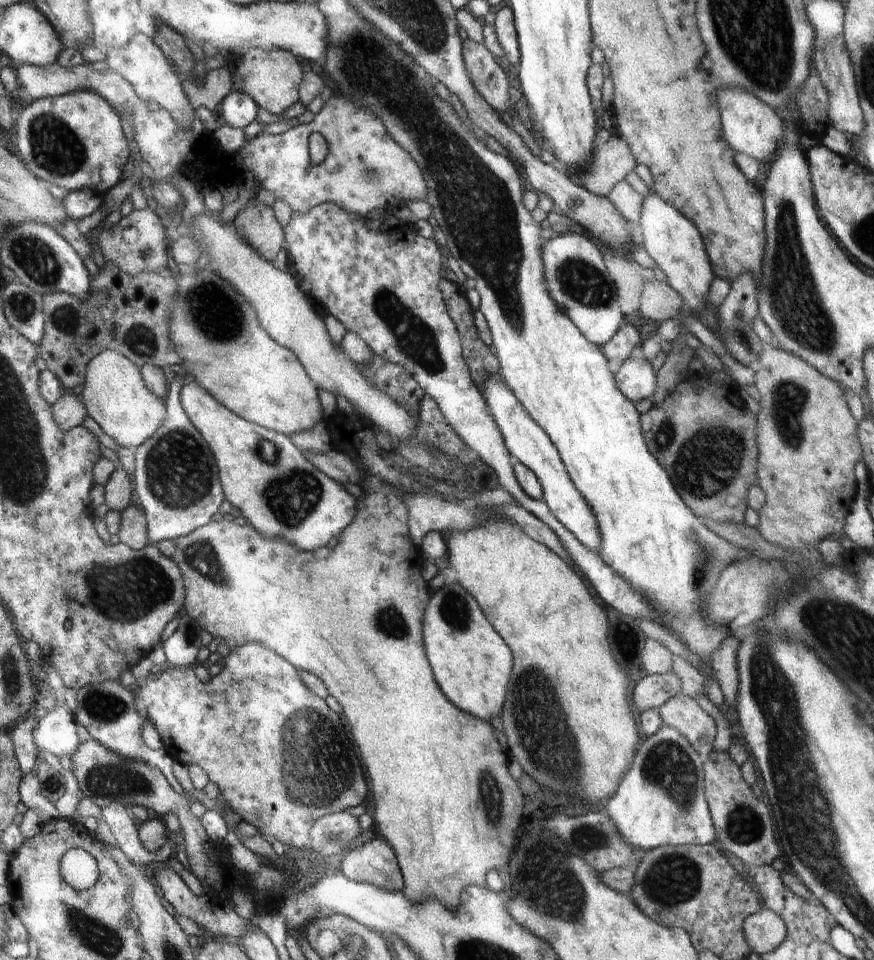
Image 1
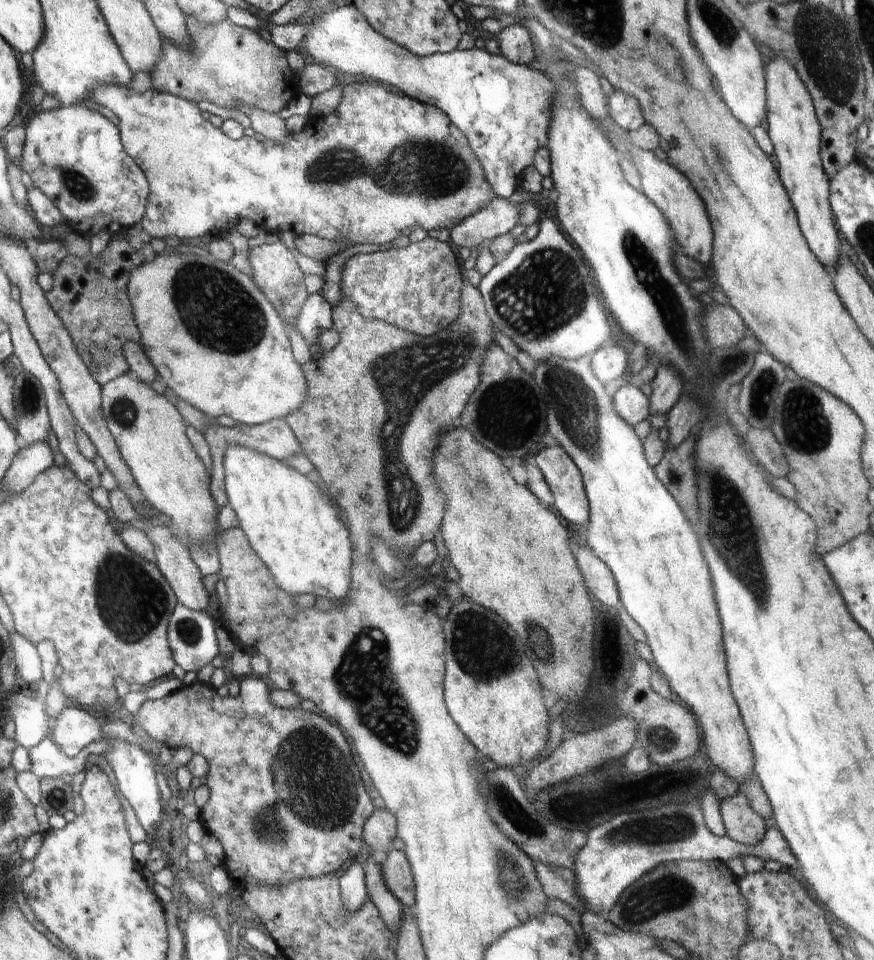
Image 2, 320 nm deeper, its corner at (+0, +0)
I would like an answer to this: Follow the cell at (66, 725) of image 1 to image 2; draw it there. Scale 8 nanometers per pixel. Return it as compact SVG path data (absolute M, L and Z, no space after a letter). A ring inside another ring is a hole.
M43 679L32 690L16 690L8 696L3 712L12 719L9 731L28 751L50 736L52 719L46 712L48 683Z

